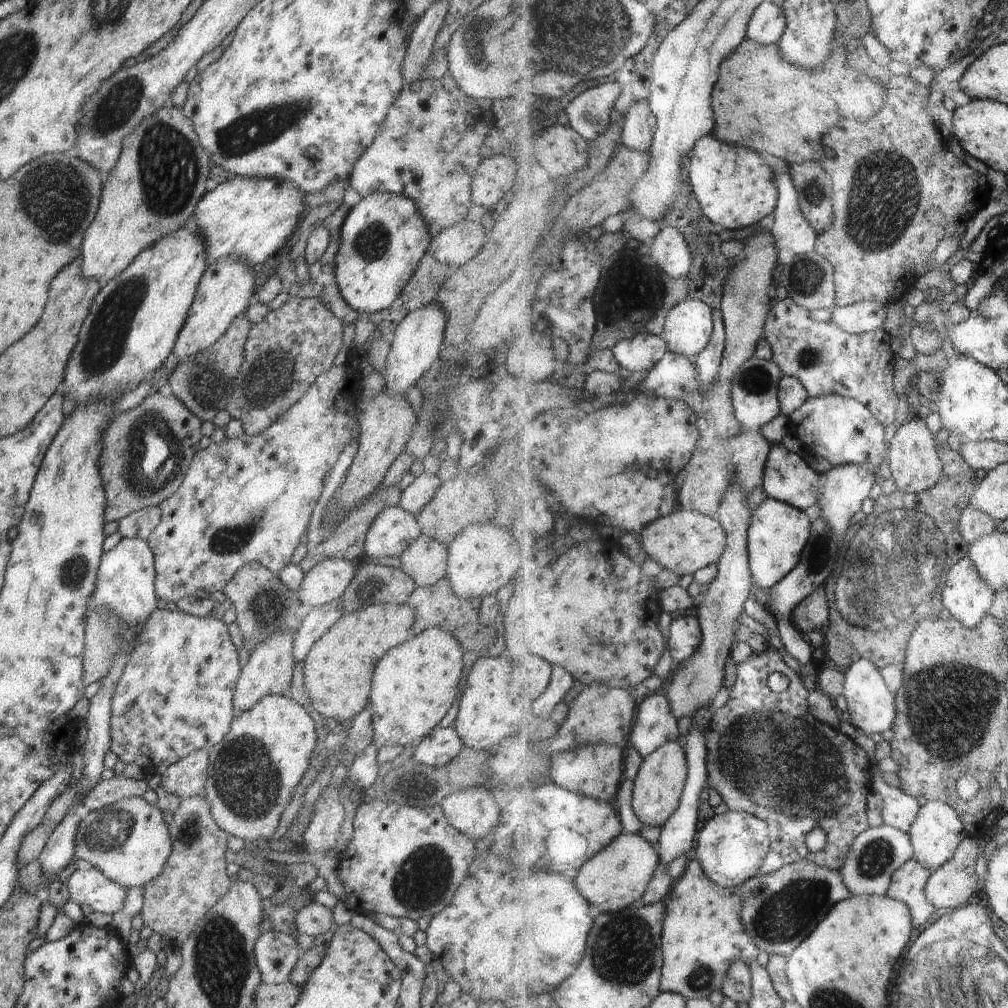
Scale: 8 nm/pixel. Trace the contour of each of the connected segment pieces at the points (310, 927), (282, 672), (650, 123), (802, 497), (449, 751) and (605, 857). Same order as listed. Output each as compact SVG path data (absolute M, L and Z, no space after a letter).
M316 901L309 902L296 914L296 928L300 934L308 934L312 938L326 935L332 928L332 911Z
M280 630L268 640L257 643L246 664L241 668L232 704L237 713L250 710L261 698L268 695L290 693L292 673L297 661L294 658L294 638L296 632Z
M635 101L623 125L623 144L642 152L651 150L658 127L651 101Z
M774 444L765 470L764 491L772 498L808 511L820 500L818 496L820 496L820 478L822 478L821 474L808 464L803 456L791 452L784 444Z
M452 726L437 728L415 747L413 758L418 764L426 766L446 766L452 758L456 758L464 744Z
M622 833L609 848L604 848L597 854L576 877L578 888L582 896L592 902L594 908L598 908L602 914L608 912L624 911L624 908L632 908L636 900L643 900L650 883L657 875L661 867L661 853L657 845L648 842L640 834Z

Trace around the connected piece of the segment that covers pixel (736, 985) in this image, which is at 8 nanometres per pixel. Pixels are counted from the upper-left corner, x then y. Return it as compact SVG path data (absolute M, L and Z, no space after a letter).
M744 960L734 962L728 978L724 980L722 991L736 1002L751 1004L754 999L753 967Z

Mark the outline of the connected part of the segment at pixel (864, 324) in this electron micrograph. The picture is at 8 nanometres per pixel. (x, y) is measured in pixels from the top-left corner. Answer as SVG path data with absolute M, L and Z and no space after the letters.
M862 301L850 306L836 305L832 320L852 335L880 331L888 318L888 305Z

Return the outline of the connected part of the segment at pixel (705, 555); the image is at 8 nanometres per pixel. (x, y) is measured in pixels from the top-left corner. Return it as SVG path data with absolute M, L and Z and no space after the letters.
M681 509L674 514L654 520L644 528L641 536L641 545L648 557L662 569L671 570L681 576L695 575L698 571L719 563L727 547L727 532L719 517L690 509Z

